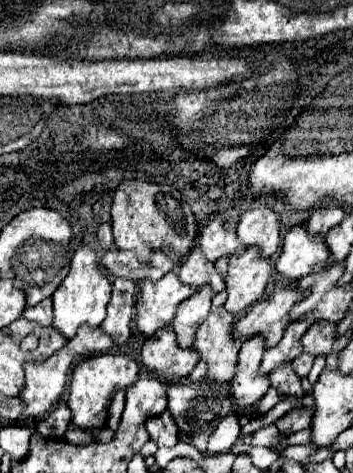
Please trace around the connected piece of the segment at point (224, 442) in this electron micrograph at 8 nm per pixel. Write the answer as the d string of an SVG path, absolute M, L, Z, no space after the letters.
M230 413L230 415L226 415L226 417L218 423L214 435L209 437L208 451L210 451L210 453L224 453L224 451L228 451L228 449L236 443L238 435L240 435L238 415L236 415L236 413Z

